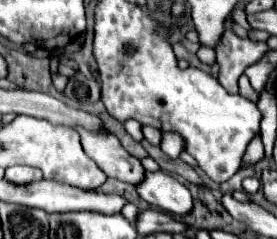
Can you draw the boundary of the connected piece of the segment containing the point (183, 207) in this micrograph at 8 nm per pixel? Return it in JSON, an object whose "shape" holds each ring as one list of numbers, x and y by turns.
{"shape":[[146,171,144,179,136,185,136,191,150,205,174,215,186,215,192,209,192,195,186,185,164,171]]}

